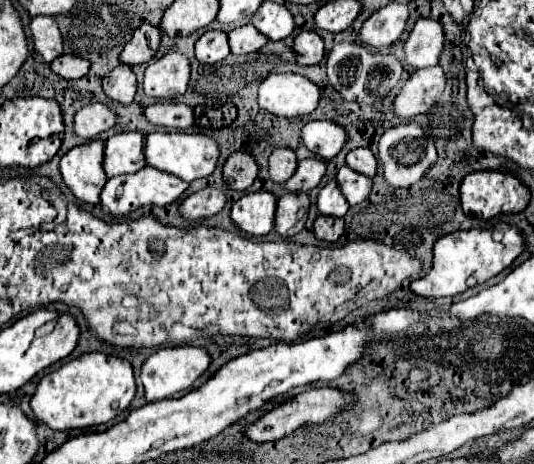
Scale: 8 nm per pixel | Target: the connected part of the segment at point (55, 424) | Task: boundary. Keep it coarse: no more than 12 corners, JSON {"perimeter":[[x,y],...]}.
{"perimeter":[[85,353],[31,397],[53,431],[115,419],[137,385],[129,361]]}

